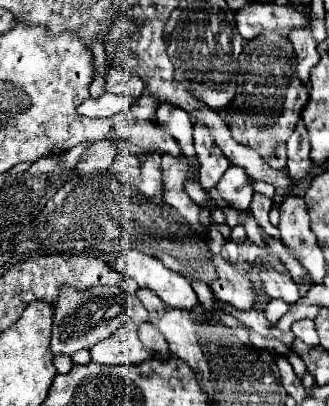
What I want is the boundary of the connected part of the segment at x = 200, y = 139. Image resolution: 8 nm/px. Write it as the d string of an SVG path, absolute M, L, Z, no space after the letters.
M202 123L194 125L194 149L196 157L200 161L200 187L208 193L216 187L224 171L228 169L228 159L222 155L222 151L216 147L216 143L210 137L210 129Z

